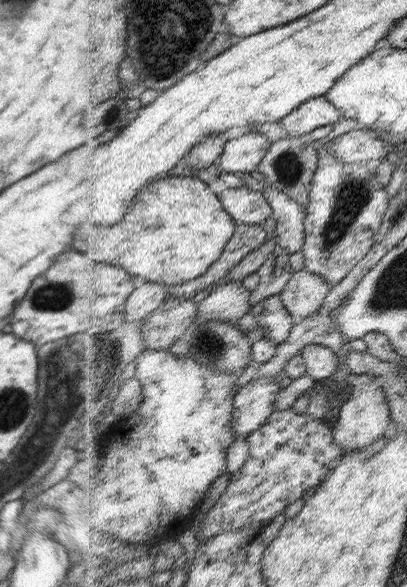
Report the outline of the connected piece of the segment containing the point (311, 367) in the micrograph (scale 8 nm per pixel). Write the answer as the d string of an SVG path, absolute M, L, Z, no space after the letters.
M312 343L303 355L308 364L308 373L317 380L332 378L340 366L341 353L329 345Z

